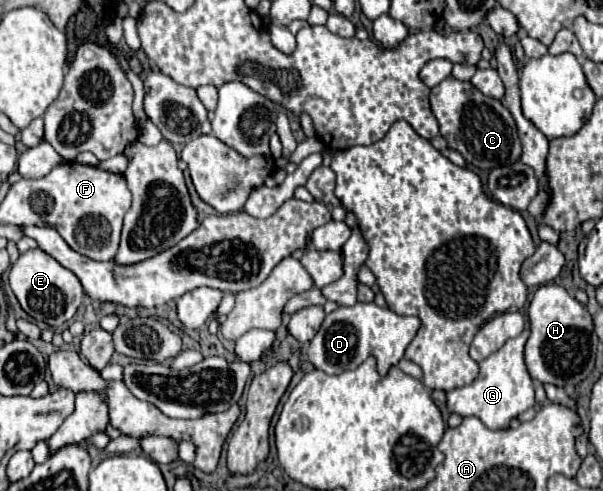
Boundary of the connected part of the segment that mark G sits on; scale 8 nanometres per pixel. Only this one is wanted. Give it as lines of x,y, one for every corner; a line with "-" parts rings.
530,328
512,340
508,340
500,350
490,354
480,362
478,378
462,388
446,392
446,408
448,412
456,412
460,416
476,416
490,430
504,430
518,414
534,406
534,382
524,364
524,344
530,336

